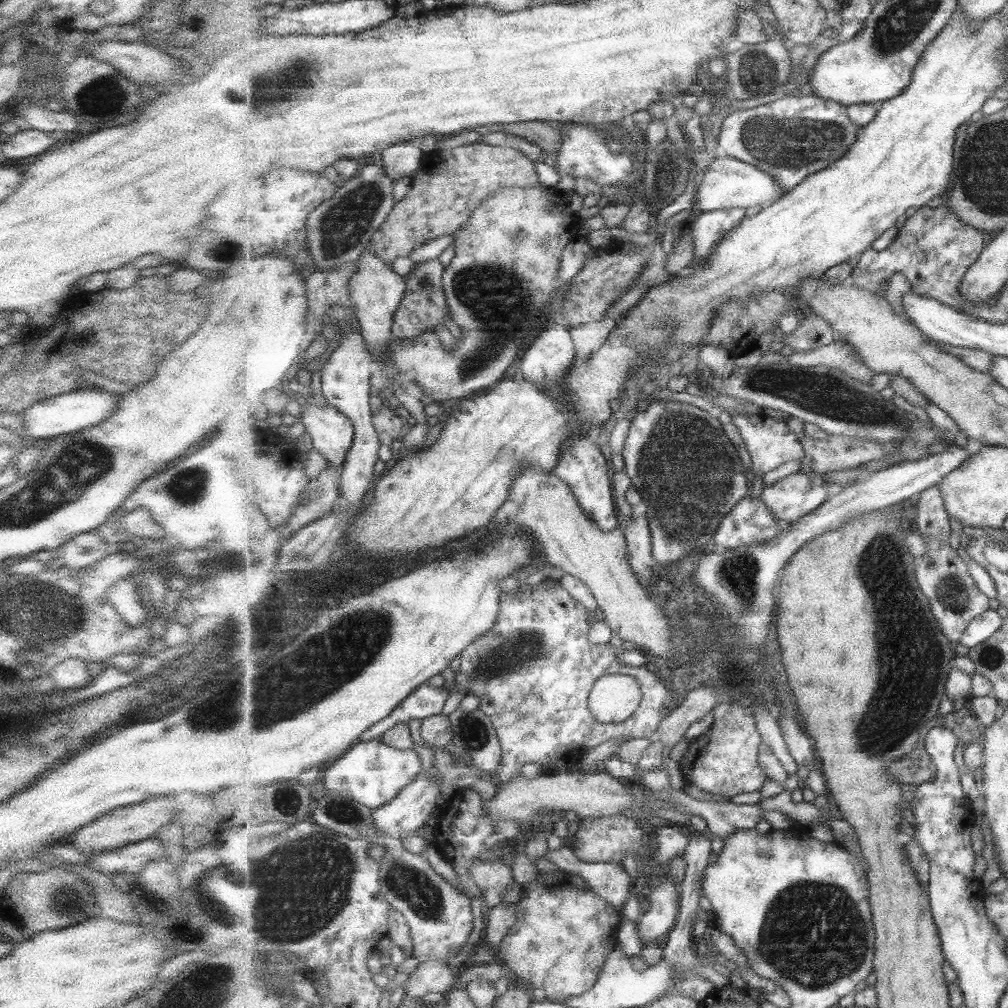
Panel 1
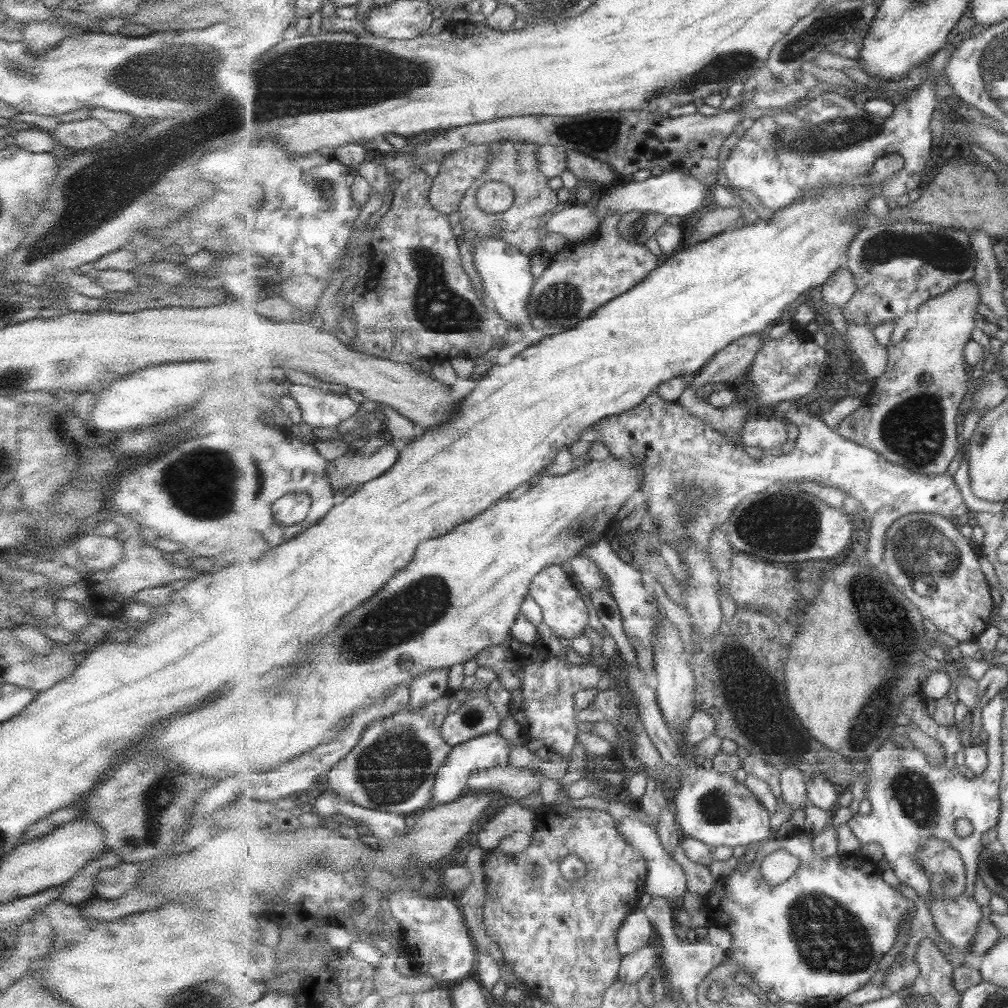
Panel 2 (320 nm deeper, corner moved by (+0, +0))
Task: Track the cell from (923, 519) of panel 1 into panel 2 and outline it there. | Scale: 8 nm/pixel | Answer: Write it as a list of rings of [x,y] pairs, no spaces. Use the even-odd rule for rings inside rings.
[[[972,280],[962,282],[917,309],[911,328],[899,344],[887,345],[889,360],[887,370],[873,379],[872,391],[862,399],[862,404],[854,413],[836,426],[838,434],[851,442],[875,450],[897,466],[908,467],[917,474],[941,476],[947,473],[957,450],[961,450],[961,428],[957,424],[961,402],[969,392],[969,372],[966,363],[966,344],[973,336],[975,328],[975,308],[982,302],[978,287]]]

